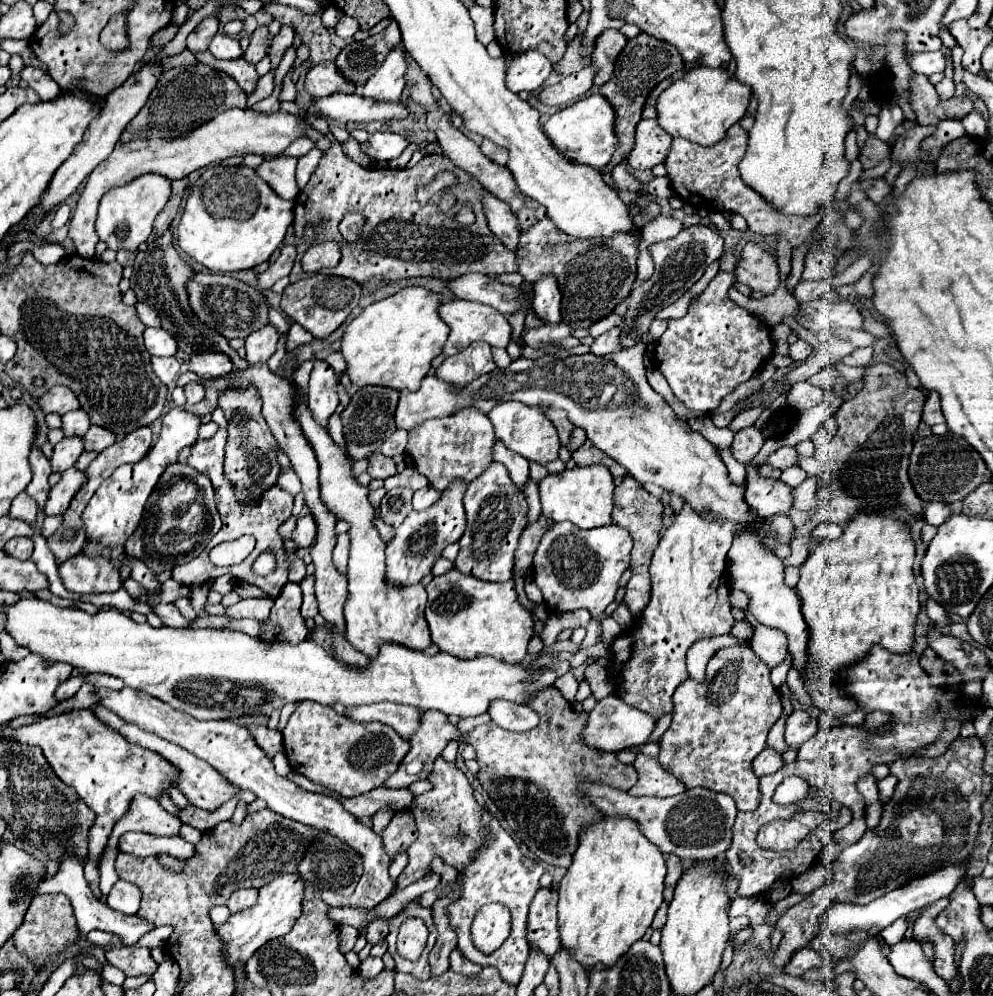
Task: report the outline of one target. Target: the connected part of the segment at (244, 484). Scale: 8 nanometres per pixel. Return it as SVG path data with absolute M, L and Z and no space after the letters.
M228 388L218 394L218 406L224 410L228 420L228 442L226 442L226 460L224 460L224 474L228 482L236 488L236 500L240 504L256 506L262 500L262 494L276 484L280 474L280 464L276 458L277 444L270 434L269 427L264 420L261 408L262 400L256 388Z

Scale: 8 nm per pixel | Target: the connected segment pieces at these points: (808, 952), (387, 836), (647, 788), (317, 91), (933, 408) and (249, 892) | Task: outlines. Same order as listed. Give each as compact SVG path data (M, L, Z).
M806 946L804 950L798 950L792 956L792 962L788 962L788 966L784 968L784 972L790 974L790 976L802 976L804 972L820 968L822 964L824 964L824 958L814 948Z
M410 810L396 812L394 818L390 820L390 824L384 828L382 840L384 840L384 846L390 854L390 858L394 858L394 854L406 850L416 840L416 822L414 822L412 812Z
M638 754L634 768L638 772L638 782L628 790L630 796L654 796L654 798L666 798L682 794L686 788L684 784L674 778L672 774L664 772L662 766L656 762L656 758L648 758L644 754Z
M332 60L316 64L308 72L304 84L306 84L306 90L316 98L330 96L330 94L354 94L354 90L356 90L356 84L342 78L340 70L336 68L336 64Z
M930 392L930 394L928 394L926 406L924 406L924 414L922 414L922 420L924 420L928 426L934 426L934 424L944 422L942 408L940 408L940 396L938 396L936 392Z
M242 888L242 890L236 890L236 892L232 892L232 896L228 898L226 906L230 908L230 912L248 908L248 906L252 906L252 902L256 902L256 894L258 894L256 888Z

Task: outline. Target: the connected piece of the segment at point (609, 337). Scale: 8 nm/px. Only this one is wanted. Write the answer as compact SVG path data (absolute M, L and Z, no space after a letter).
M616 326L616 328L612 328L610 332L598 336L598 338L594 340L594 344L590 346L592 354L604 356L604 354L610 354L610 352L616 352L616 342L618 342L618 338L620 338L620 332L622 332L622 328Z

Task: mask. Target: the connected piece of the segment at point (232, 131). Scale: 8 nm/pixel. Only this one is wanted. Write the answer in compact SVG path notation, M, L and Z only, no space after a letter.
M226 110L212 118L212 122L206 122L204 126L198 126L186 136L176 138L136 138L130 142L116 142L112 154L100 162L92 174L88 176L86 188L78 200L78 206L74 210L68 236L76 244L76 252L82 258L94 258L94 246L98 242L96 234L96 212L100 198L114 186L122 186L130 182L132 178L140 174L164 174L170 180L184 178L198 168L204 168L212 162L220 162L230 156L246 156L246 154L280 154L284 152L290 142L294 142L298 136L304 136L302 126L308 126L302 118L286 114L286 112L274 112L274 114L260 114L254 110Z

